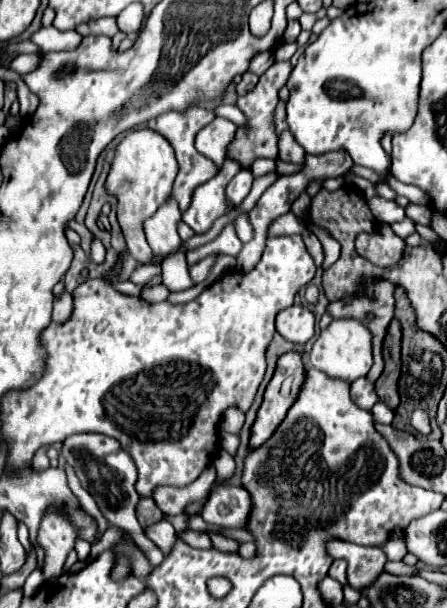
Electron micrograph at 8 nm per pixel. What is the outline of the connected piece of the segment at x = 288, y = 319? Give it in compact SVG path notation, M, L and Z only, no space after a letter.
M292 305L278 313L276 329L278 333L292 343L306 343L314 337L316 319L308 307Z

